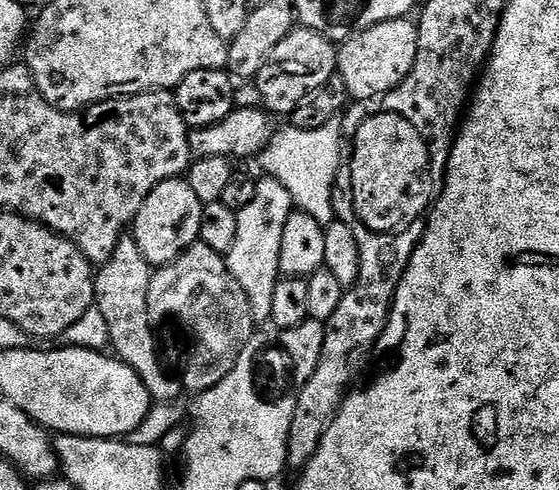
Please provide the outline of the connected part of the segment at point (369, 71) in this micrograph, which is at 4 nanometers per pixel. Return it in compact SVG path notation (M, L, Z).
M409 17L388 20L384 24L376 24L364 32L356 32L337 47L338 75L344 80L344 88L348 88L351 99L356 103L381 100L385 94L392 92L412 72L412 64L416 64L416 48L418 47L418 27Z

